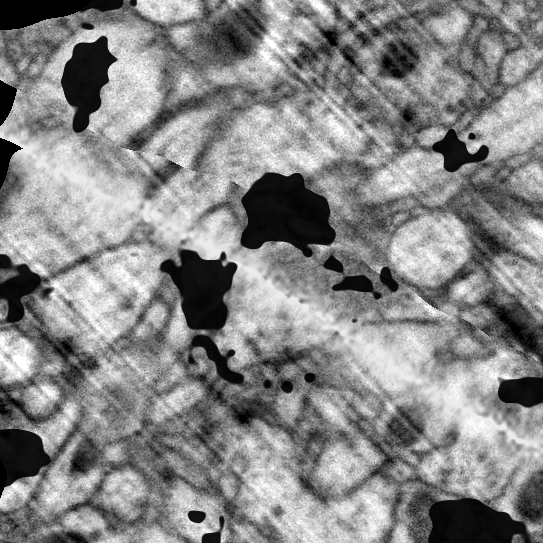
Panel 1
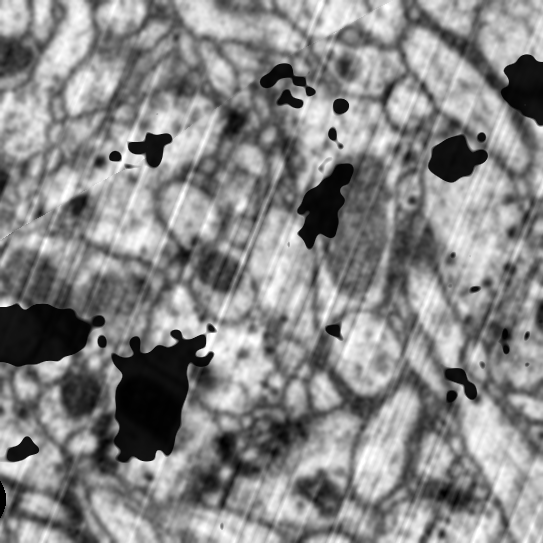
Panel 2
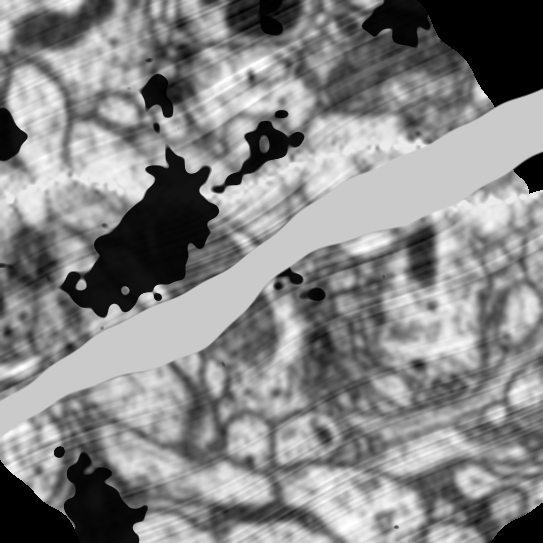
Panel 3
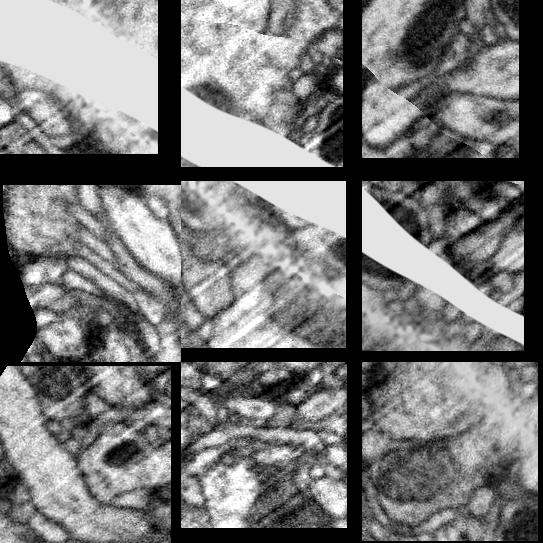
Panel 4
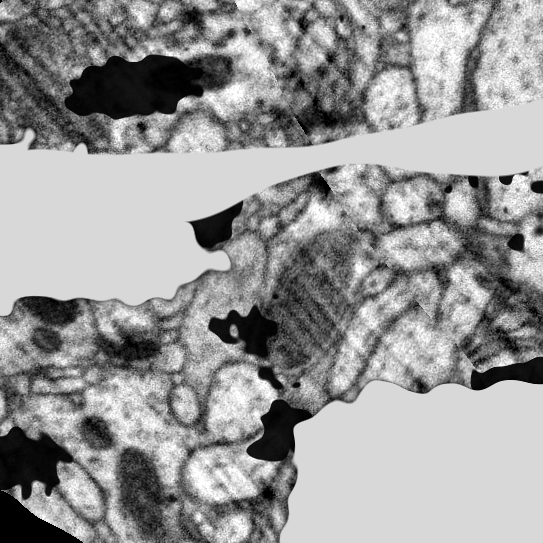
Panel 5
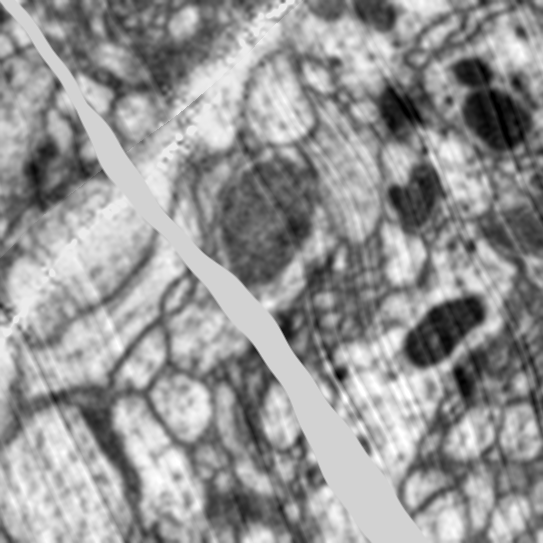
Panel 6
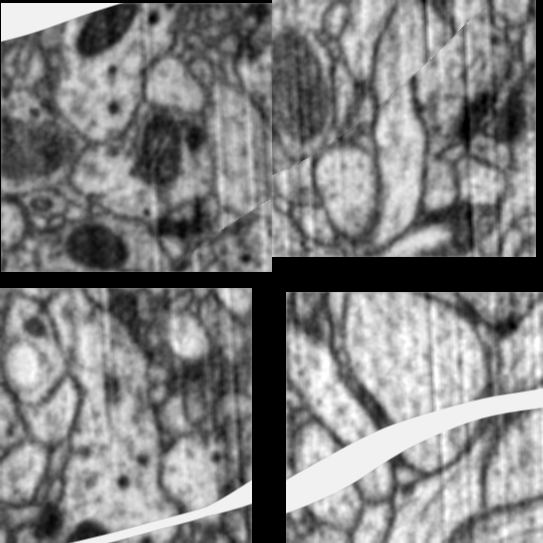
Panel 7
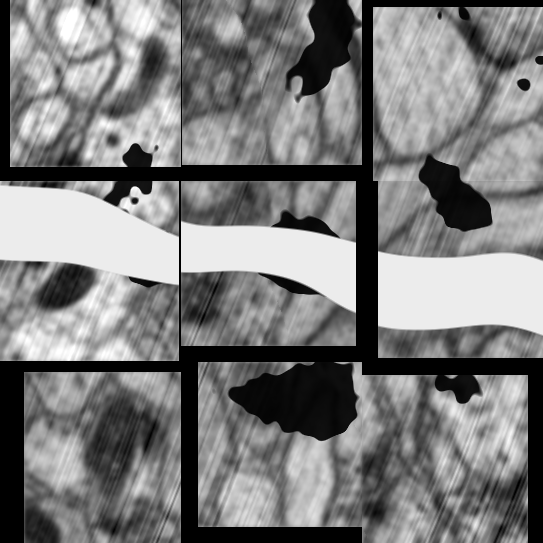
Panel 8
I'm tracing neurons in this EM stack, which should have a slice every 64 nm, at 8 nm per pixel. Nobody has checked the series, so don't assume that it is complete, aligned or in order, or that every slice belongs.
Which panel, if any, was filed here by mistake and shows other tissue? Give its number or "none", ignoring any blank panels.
4

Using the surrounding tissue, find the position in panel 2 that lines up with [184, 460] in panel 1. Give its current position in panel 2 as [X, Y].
[152, 69]

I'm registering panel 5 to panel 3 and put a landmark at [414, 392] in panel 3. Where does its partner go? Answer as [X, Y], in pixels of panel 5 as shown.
[315, 11]

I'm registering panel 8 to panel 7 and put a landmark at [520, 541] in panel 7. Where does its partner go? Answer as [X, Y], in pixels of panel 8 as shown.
[483, 235]

